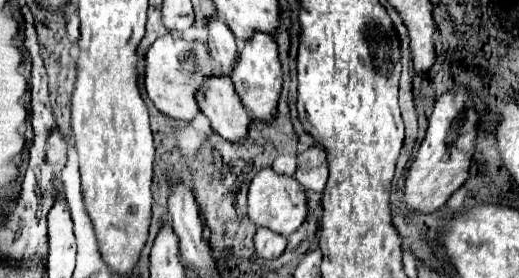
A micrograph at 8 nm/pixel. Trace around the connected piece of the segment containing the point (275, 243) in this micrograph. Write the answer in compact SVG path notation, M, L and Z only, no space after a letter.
M257 229L255 233L255 255L263 257L263 259L277 259L285 247L287 247L287 239L269 231L269 229Z

